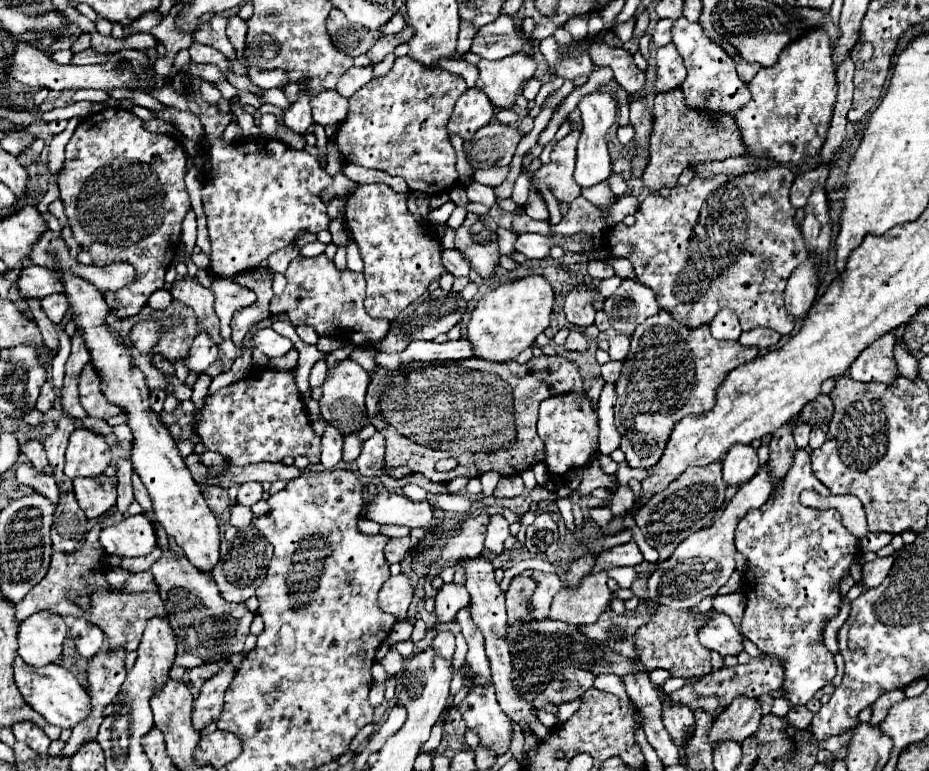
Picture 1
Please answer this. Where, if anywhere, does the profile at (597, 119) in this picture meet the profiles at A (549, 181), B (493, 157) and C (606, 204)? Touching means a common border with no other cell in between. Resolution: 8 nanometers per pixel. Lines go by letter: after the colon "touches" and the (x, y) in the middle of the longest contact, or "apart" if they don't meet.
A: touches (576, 161)
B: apart
C: touches (594, 185)

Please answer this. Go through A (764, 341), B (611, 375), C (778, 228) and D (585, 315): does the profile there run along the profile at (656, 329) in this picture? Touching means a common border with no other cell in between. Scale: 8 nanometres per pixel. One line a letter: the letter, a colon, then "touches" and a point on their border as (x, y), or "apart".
A: touches (747, 346)
B: touches (620, 373)
C: touches (679, 322)
D: apart

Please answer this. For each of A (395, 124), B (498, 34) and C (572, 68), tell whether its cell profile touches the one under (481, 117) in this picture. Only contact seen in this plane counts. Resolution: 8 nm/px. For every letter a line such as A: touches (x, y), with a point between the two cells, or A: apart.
A: touches (453, 110)
B: apart
C: apart

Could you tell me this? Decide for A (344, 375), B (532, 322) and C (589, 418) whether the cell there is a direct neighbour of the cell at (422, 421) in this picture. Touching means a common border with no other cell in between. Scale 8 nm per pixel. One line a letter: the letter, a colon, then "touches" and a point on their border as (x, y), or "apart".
A: touches (364, 400)
B: touches (493, 361)
C: touches (538, 417)

